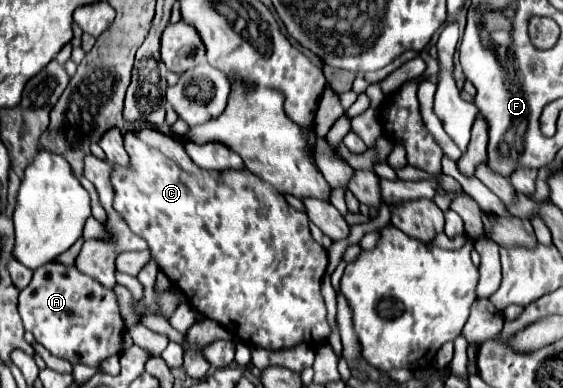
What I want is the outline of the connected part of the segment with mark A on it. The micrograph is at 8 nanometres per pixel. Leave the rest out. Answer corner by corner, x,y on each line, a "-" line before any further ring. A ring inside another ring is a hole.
60,263
38,267
30,285
20,291
18,311
26,331
32,331
42,347
74,365
98,365
102,359
120,353
124,323
118,313
114,291
102,287
76,267

